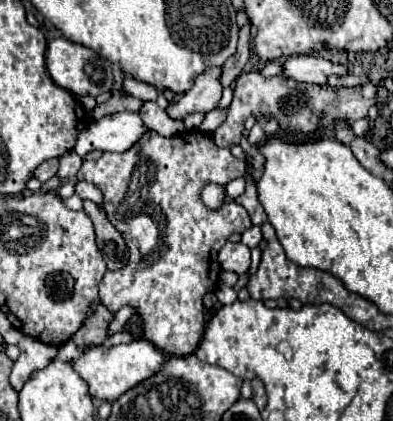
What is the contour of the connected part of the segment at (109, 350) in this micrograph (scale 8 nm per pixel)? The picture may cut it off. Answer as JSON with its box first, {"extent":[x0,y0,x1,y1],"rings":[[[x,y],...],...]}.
{"extent":[73,339,167,401],"rings":[[[137,339],[133,343],[123,343],[115,347],[91,347],[77,361],[73,361],[75,371],[87,381],[89,393],[103,401],[115,401],[125,391],[135,387],[137,383],[155,375],[167,361],[167,355],[159,351],[147,339]]]}

